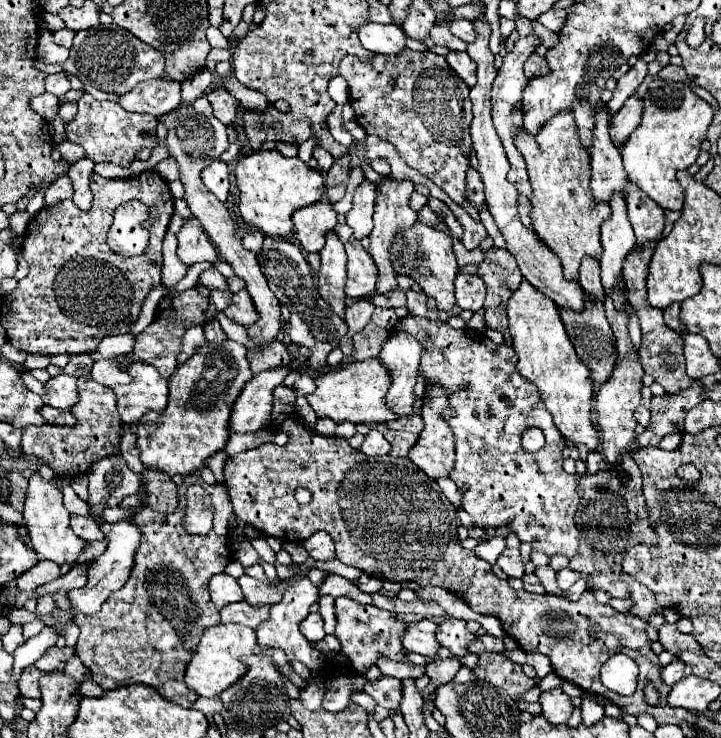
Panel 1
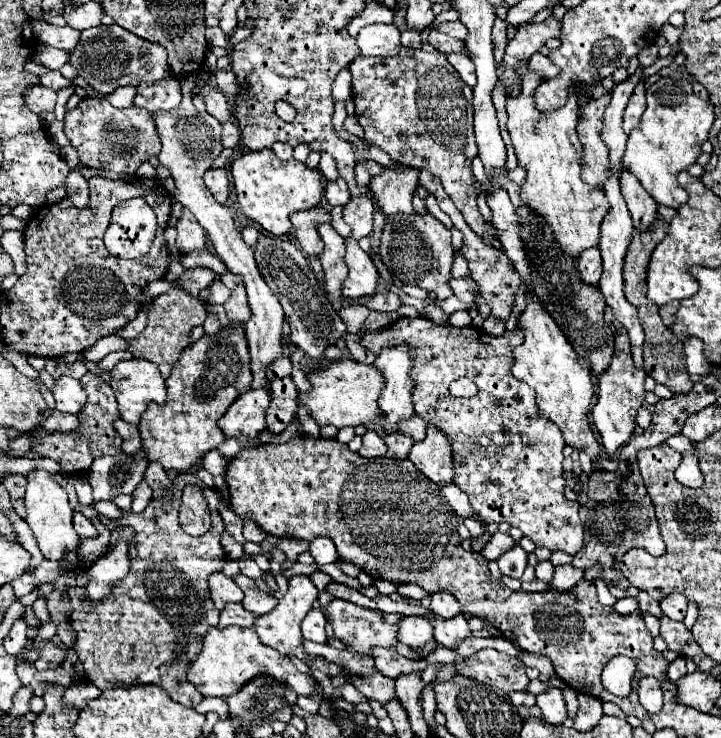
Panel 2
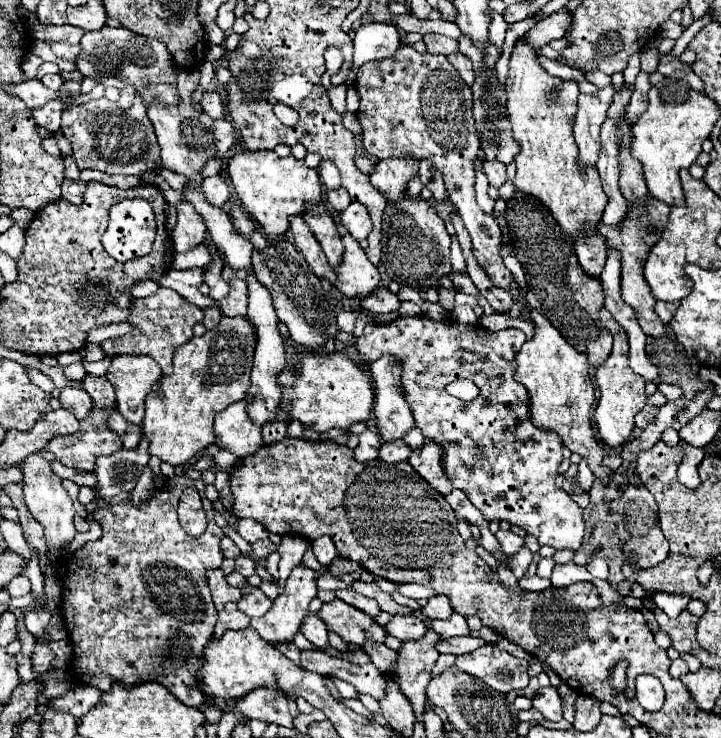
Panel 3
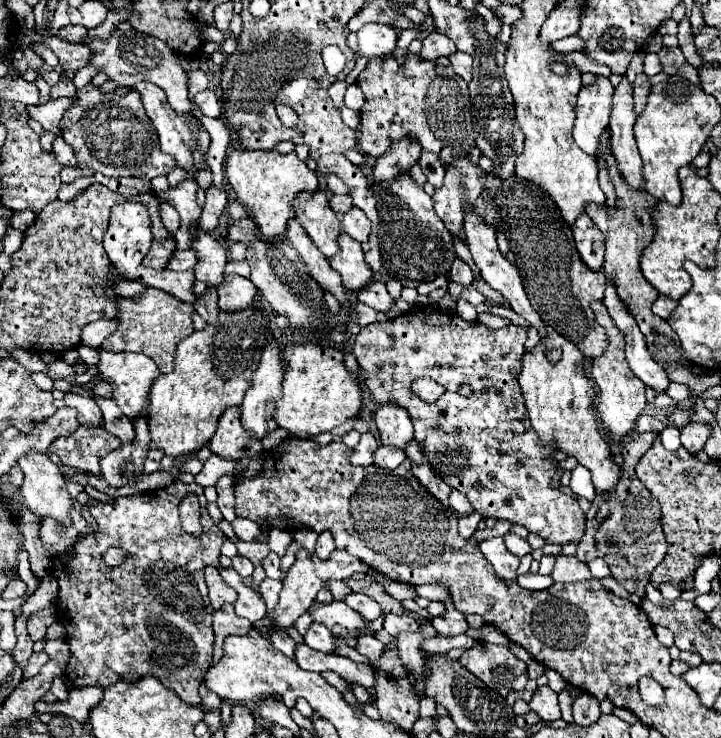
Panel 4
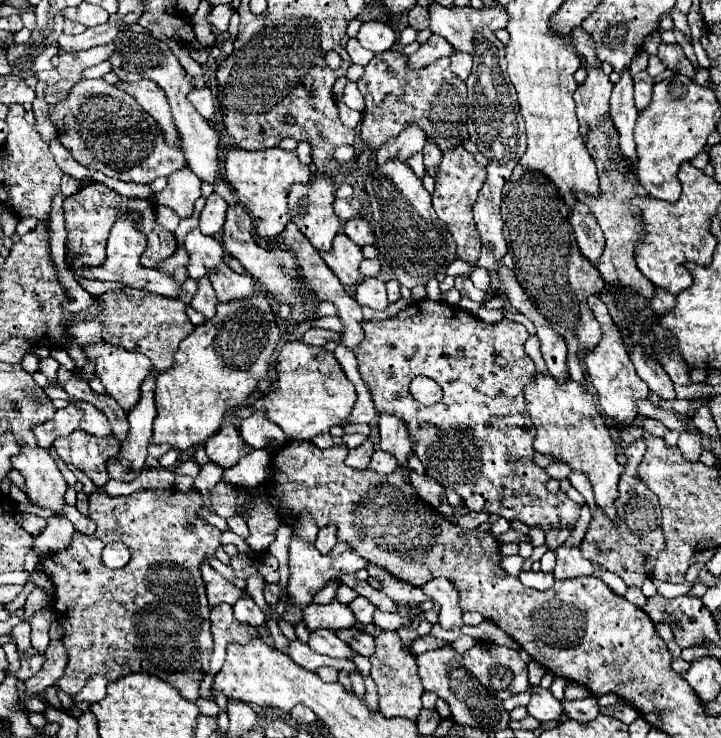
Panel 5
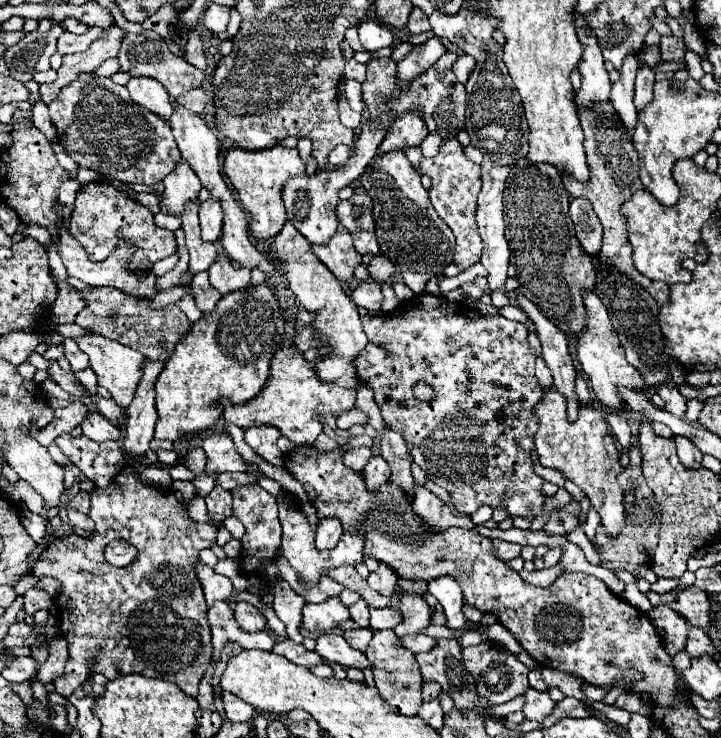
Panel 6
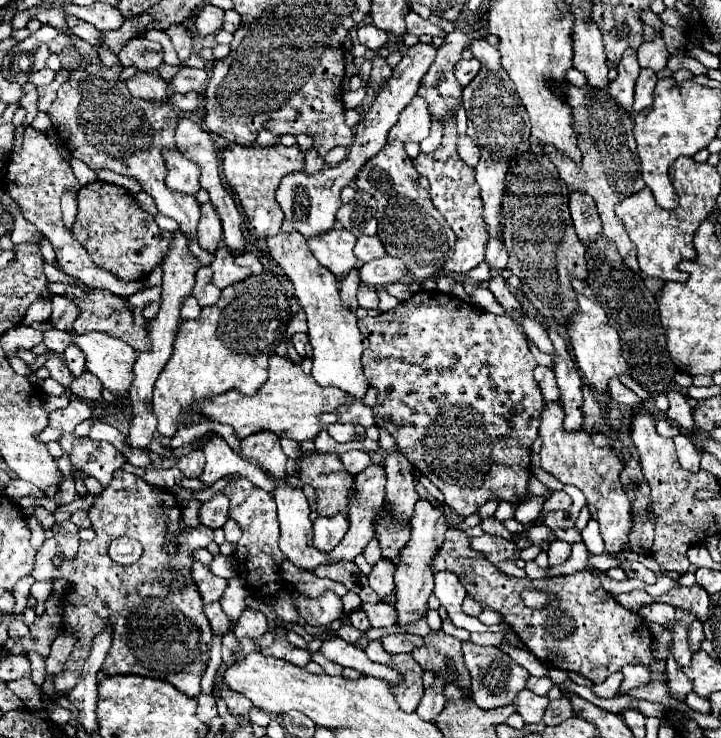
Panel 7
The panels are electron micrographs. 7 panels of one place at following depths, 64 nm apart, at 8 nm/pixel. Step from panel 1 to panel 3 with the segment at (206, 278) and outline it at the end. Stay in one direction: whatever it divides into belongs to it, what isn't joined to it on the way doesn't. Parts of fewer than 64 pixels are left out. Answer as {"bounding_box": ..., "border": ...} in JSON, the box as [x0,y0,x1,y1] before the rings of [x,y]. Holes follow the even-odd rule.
{"bounding_box":[156,268,212,308],"border":[[[194,268],[194,270],[172,270],[166,272],[160,280],[156,280],[160,286],[164,288],[172,288],[174,292],[178,292],[184,300],[188,300],[190,304],[196,304],[198,308],[204,308],[212,304],[210,296],[202,296],[198,292],[198,286],[202,284],[202,268]]]}

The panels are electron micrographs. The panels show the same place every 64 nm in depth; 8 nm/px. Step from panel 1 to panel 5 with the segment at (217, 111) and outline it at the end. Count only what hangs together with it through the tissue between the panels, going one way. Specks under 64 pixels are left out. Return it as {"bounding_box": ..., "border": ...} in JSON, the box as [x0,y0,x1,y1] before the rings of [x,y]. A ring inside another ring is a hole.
{"bounding_box":[188,88,214,120],"border":[[[198,88],[198,90],[192,90],[188,94],[188,100],[190,104],[206,118],[210,120],[214,116],[214,100],[212,100],[212,94],[208,88]]]}

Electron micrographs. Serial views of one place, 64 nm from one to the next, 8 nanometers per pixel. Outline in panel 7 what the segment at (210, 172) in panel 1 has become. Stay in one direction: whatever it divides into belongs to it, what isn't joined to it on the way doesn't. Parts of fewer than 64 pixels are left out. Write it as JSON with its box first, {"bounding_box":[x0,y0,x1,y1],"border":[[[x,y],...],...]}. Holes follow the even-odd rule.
{"bounding_box":[198,202,222,252],"border":[[[212,202],[202,204],[202,216],[198,224],[198,244],[200,248],[208,248],[208,252],[214,252],[222,240],[222,228],[220,218],[216,216],[216,210]]]}

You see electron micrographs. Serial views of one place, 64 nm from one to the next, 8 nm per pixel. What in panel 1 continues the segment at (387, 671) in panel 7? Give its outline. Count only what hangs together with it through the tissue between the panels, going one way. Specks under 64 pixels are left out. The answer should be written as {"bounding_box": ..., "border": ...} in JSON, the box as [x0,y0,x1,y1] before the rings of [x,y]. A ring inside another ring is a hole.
{"bounding_box":[300,612,326,642],"border":[[[318,612],[308,614],[308,616],[304,618],[304,622],[300,624],[300,630],[302,630],[302,634],[304,634],[310,642],[320,642],[320,640],[324,640],[324,636],[326,636],[326,632],[324,632],[324,628],[322,628],[322,616],[320,616]]]}

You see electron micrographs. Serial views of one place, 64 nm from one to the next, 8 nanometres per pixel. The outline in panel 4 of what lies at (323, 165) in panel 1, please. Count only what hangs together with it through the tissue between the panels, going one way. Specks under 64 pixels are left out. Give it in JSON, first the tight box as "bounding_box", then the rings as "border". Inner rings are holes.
{"bounding_box":[326,174,348,194],"border":[[[326,174],[326,188],[332,192],[332,194],[348,194],[348,186],[334,174]]]}

